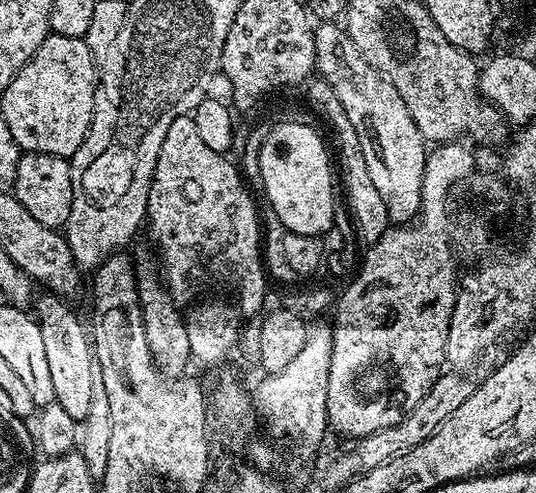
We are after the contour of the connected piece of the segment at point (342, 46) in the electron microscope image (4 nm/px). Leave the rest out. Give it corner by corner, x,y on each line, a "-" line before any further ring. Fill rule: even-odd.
320,22
314,29
316,72
334,90
338,102
342,102
342,110
346,110
346,118
350,118
350,126
354,126
354,134
358,134
366,171
382,197
389,221
396,226
413,223
419,217
422,202
426,141
418,126
414,126
402,94
358,54
358,46
354,46
347,31
336,22

